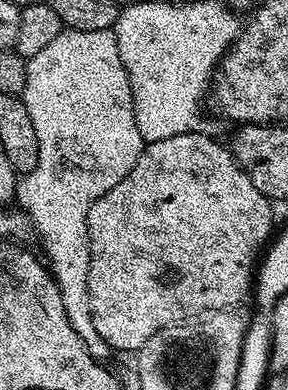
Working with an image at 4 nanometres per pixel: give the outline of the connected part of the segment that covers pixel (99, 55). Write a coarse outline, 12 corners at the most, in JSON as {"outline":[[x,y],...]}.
{"outline":[[109,29],[62,33],[20,96],[38,162],[16,201],[72,331],[93,322],[88,211],[140,159]]}

